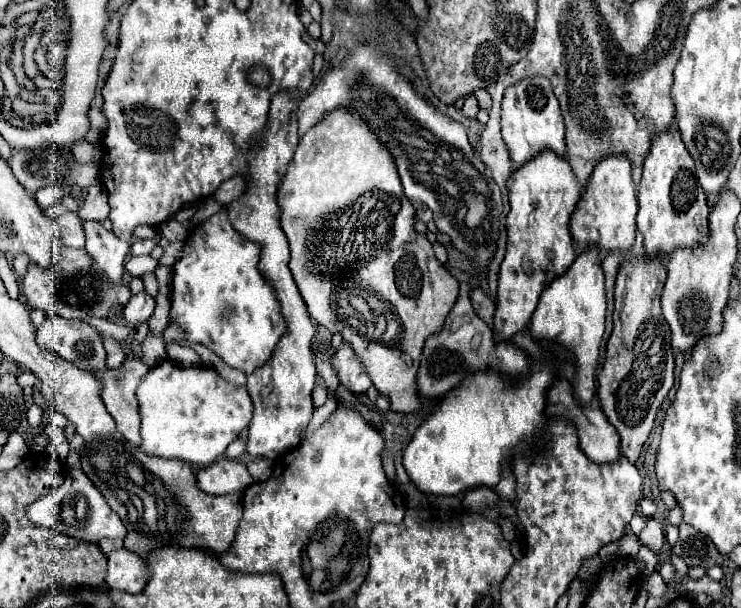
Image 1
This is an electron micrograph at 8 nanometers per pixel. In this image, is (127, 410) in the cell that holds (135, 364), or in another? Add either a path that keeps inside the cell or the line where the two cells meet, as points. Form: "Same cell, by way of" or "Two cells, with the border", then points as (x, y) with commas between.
Same cell, by way of (130, 399)

